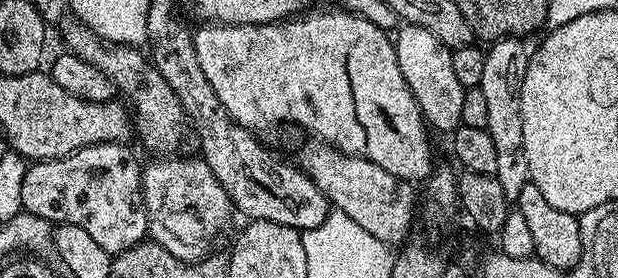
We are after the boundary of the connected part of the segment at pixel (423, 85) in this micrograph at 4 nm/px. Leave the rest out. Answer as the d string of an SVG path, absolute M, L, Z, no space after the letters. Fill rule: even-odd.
M404 24L394 34L397 67L401 67L401 75L405 75L405 83L409 83L409 91L413 91L413 99L423 113L423 120L432 130L440 129L444 135L450 135L463 124L461 119L461 99L463 88L453 72L451 50L433 31L425 31L425 27Z

